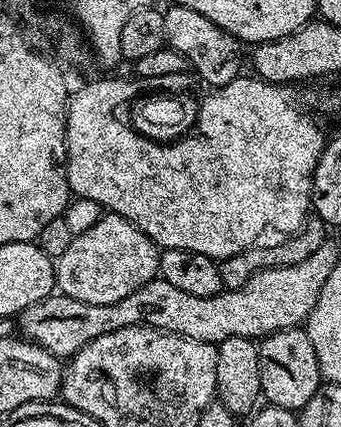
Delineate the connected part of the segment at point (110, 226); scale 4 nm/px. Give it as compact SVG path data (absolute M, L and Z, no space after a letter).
M106 211L91 226L91 230L83 230L83 234L73 237L71 246L67 246L61 256L55 260L55 288L60 295L70 296L79 302L91 302L95 306L107 306L111 302L119 302L119 298L127 298L139 286L155 279L159 272L159 248L147 234L140 232L127 218Z

